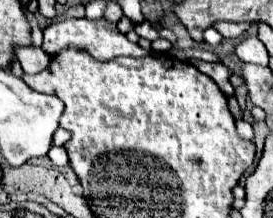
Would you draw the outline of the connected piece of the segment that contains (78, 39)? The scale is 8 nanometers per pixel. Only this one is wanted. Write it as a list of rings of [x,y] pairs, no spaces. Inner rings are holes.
[[[65,19],[65,21],[59,21],[59,23],[51,23],[45,29],[41,49],[45,53],[49,53],[49,55],[57,55],[57,51],[61,51],[65,47],[79,47],[83,51],[89,51],[89,55],[93,55],[99,61],[109,61],[109,59],[119,57],[119,55],[131,55],[131,57],[147,57],[147,55],[151,55],[151,49],[143,49],[137,43],[131,43],[123,33],[117,31],[117,27],[111,27],[103,19],[99,19],[99,21]]]

